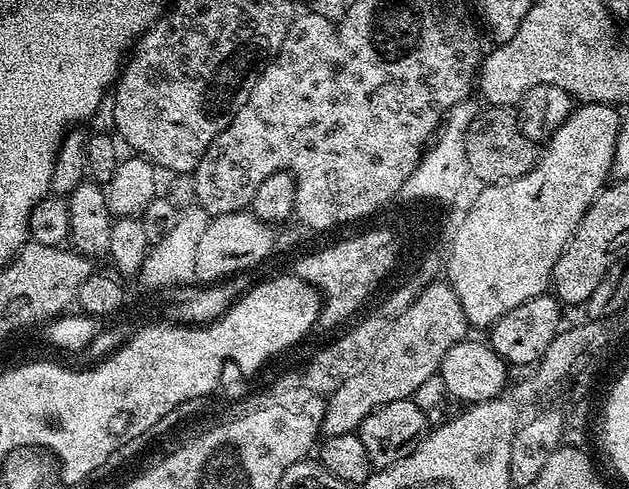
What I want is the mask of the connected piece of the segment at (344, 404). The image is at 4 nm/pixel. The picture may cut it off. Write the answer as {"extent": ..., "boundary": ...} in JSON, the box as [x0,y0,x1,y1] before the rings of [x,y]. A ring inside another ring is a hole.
{"extent":[320,281,469,436],"boundary":[[[434,281],[427,285],[427,289],[423,289],[423,293],[415,297],[413,304],[372,344],[371,354],[358,366],[355,377],[347,377],[347,381],[343,381],[343,385],[328,396],[326,403],[329,404],[323,407],[320,434],[327,436],[354,433],[376,407],[391,401],[412,399],[415,389],[419,389],[423,381],[440,372],[443,357],[447,357],[447,349],[466,338],[469,330],[469,323],[466,322],[463,309],[459,305],[459,297],[455,297],[453,286],[448,281]]]}

